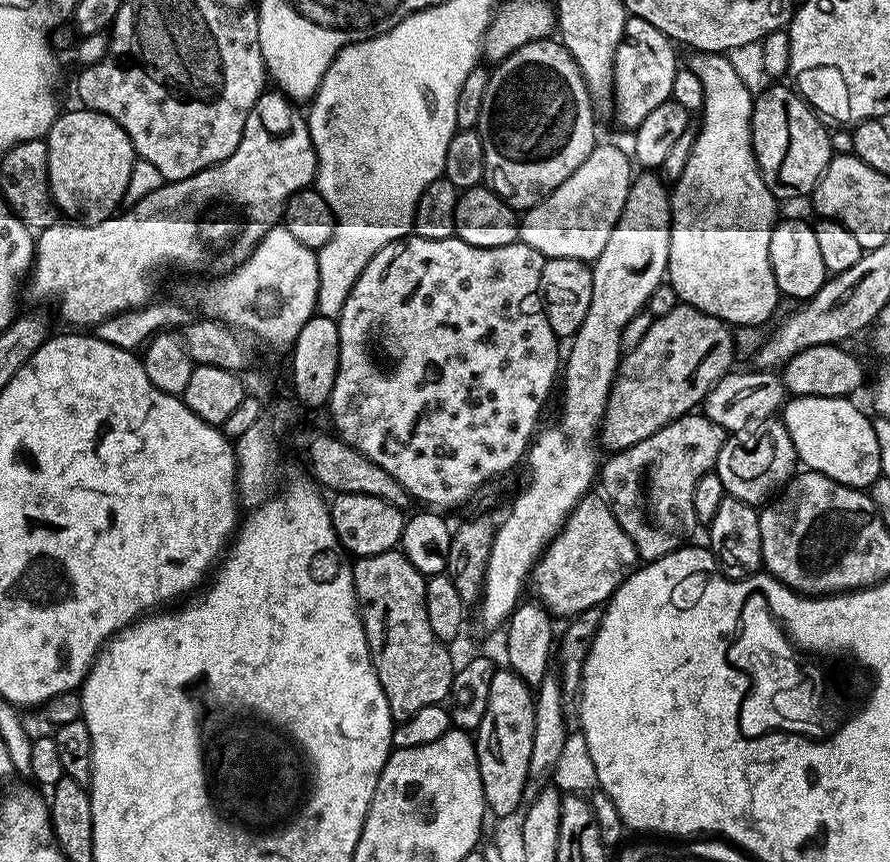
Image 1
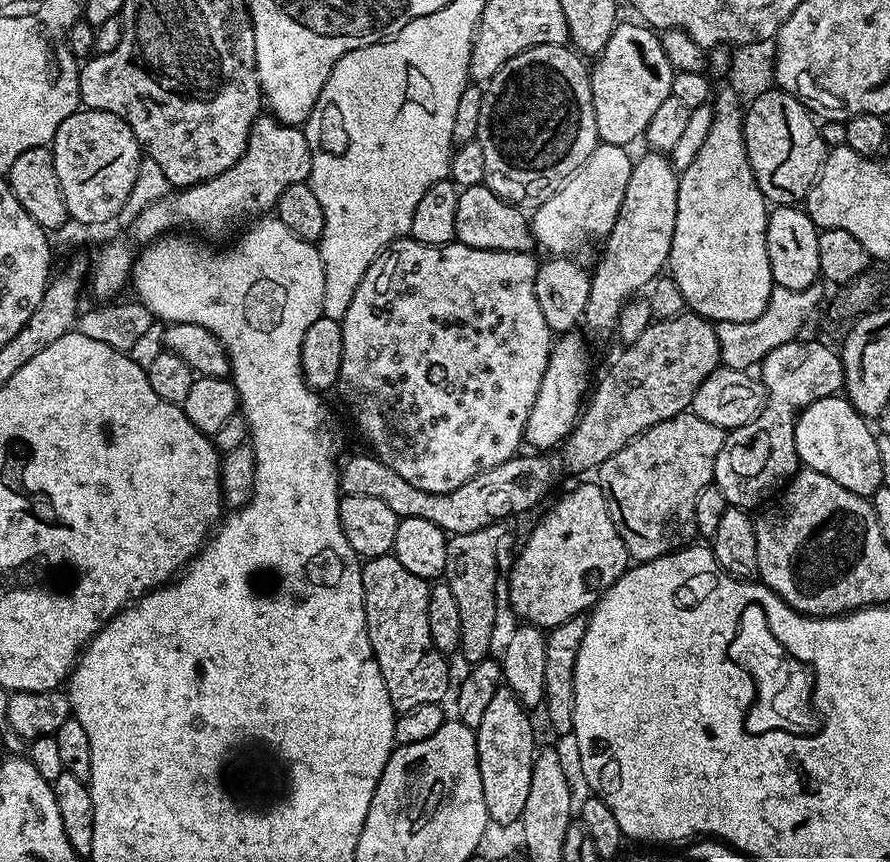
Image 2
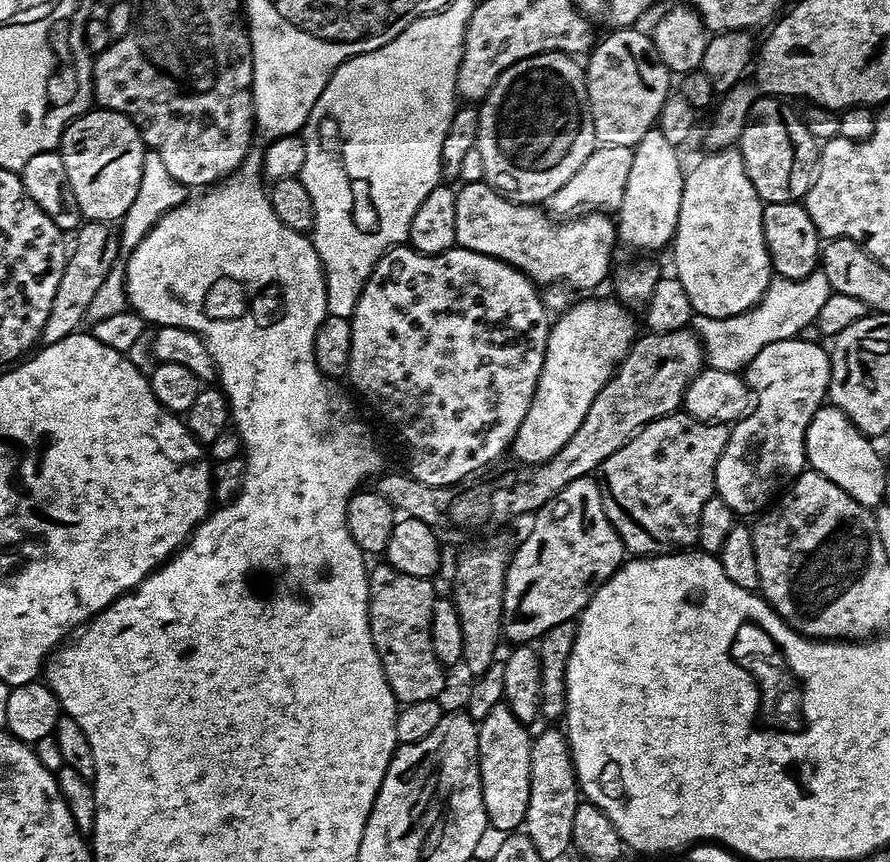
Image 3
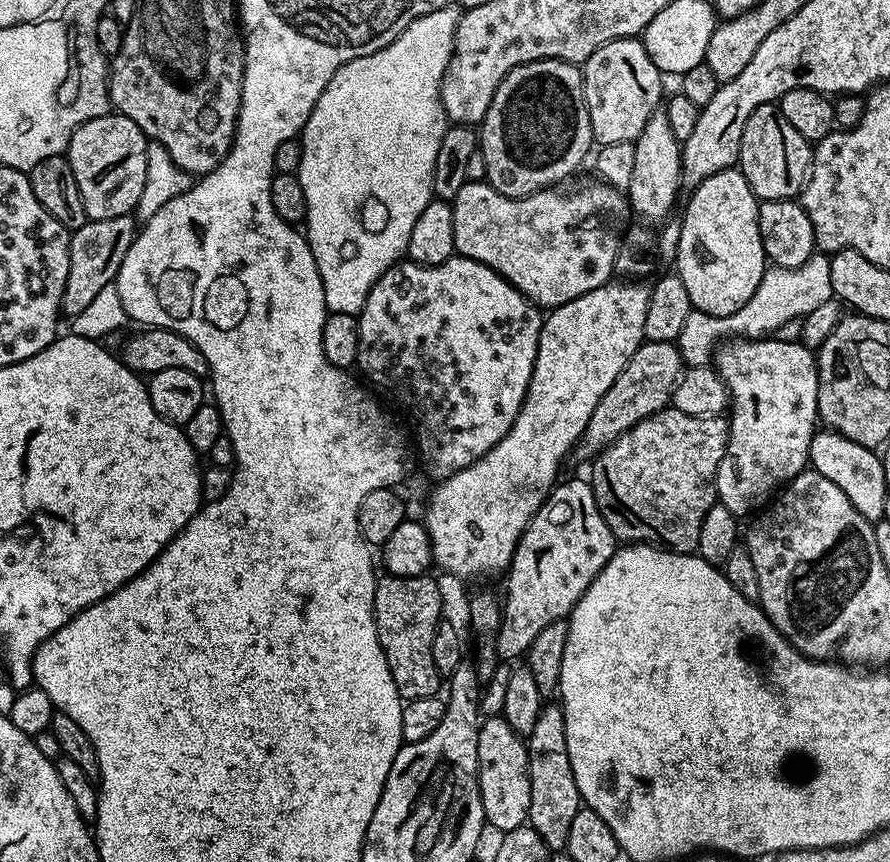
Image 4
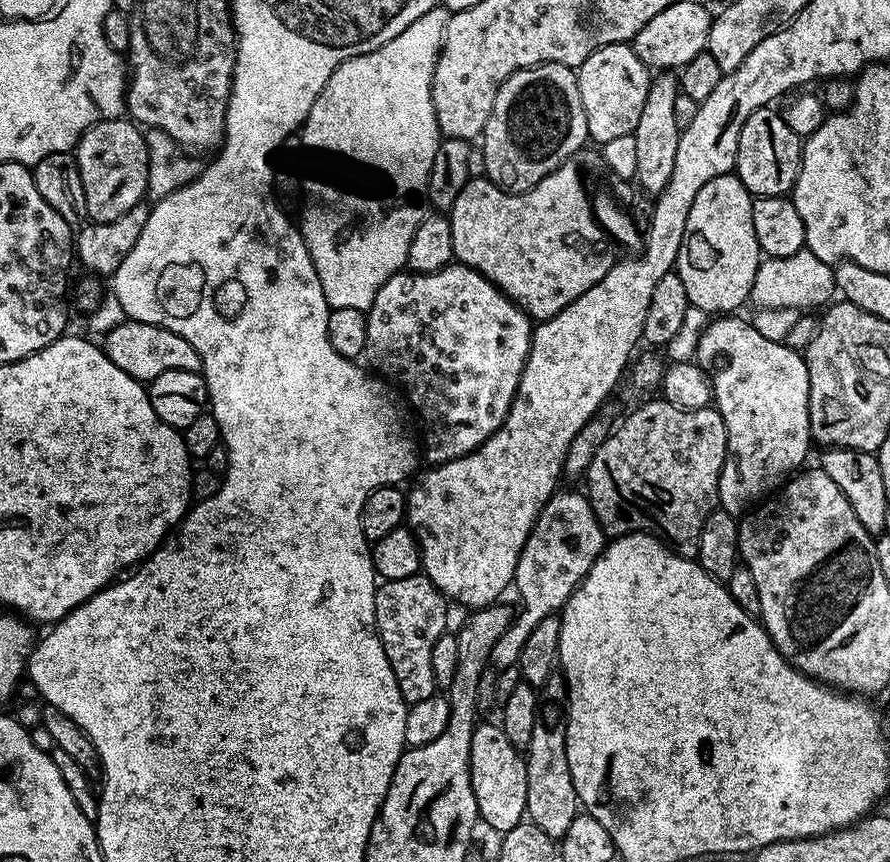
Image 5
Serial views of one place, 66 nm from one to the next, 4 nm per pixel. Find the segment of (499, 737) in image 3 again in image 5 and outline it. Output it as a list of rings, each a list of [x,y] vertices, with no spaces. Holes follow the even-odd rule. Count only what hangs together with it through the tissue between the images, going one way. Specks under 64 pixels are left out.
[[[477,723],[470,738],[470,782],[474,786],[474,798],[480,811],[479,819],[502,833],[513,830],[525,819],[526,806],[526,759],[521,749],[506,738],[499,723]]]

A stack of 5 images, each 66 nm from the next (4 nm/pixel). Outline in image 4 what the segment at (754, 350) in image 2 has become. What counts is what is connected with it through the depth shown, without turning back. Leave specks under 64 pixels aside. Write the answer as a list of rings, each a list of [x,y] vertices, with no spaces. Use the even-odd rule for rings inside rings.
[[[817,250],[812,253],[802,266],[793,268],[765,267],[762,282],[758,290],[750,294],[750,302],[729,316],[711,316],[705,312],[693,310],[682,325],[682,334],[678,341],[680,357],[689,368],[707,368],[713,363],[718,345],[729,338],[747,338],[759,340],[771,337],[779,328],[788,323],[799,322],[810,310],[829,303],[833,299],[830,286],[830,259],[825,253]]]

